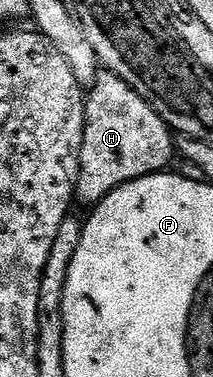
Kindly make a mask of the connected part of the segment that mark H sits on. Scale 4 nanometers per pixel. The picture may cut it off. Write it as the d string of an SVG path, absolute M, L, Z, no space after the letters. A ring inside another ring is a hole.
M99 72L85 103L84 143L80 151L78 186L74 192L79 206L98 206L116 187L141 177L161 174L166 161L176 157L176 137L161 112L114 73Z

